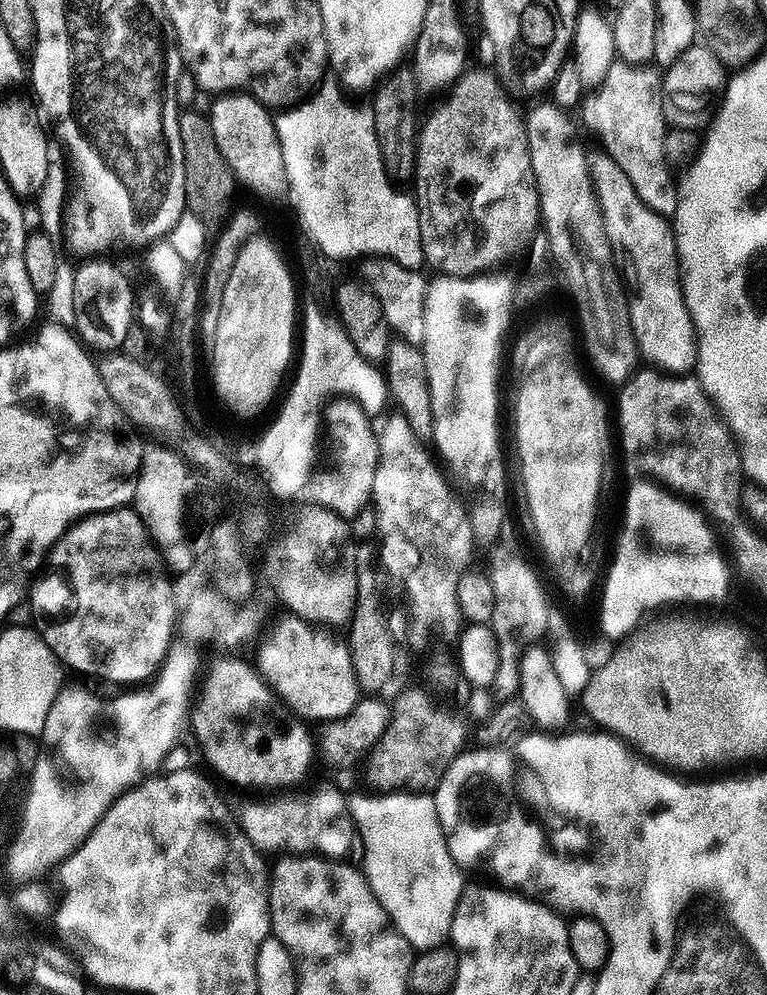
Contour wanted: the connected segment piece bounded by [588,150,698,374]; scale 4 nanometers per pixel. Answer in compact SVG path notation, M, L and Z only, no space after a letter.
M607 152L591 153L588 169L606 222L606 234L626 283L628 313L641 357L669 374L688 374L698 359L695 322L690 318L680 280L680 255L673 225L650 210Z

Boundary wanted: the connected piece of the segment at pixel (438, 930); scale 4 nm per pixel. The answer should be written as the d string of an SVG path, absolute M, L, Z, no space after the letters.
M403 790L365 793L350 796L346 812L357 831L359 847L364 847L362 871L368 878L368 885L386 910L391 924L403 934L413 949L423 952L439 948L449 939L457 902L466 880L462 878L463 869L454 862L446 846L445 834L438 822L435 799L424 792Z

